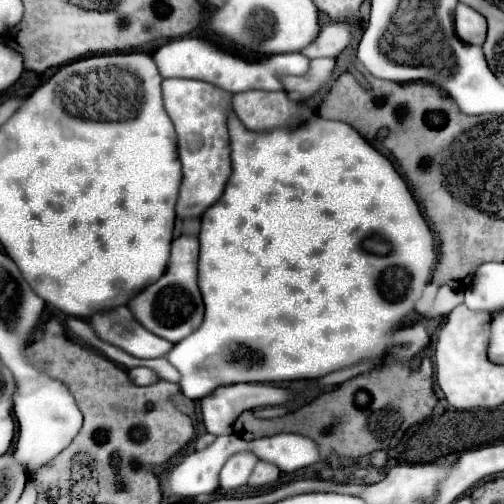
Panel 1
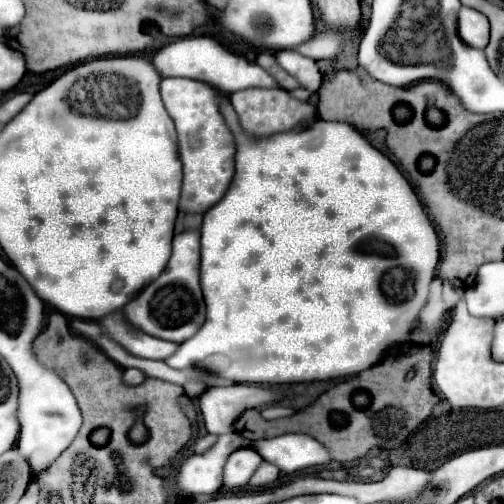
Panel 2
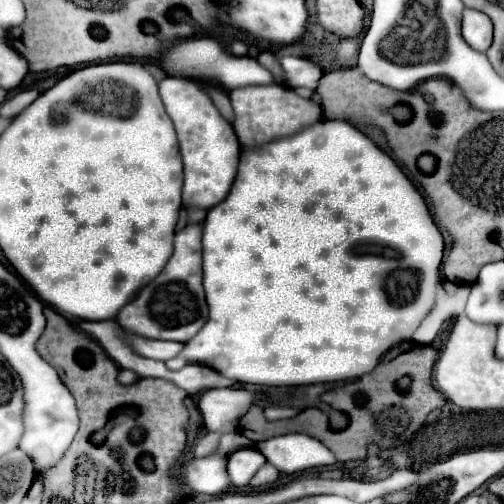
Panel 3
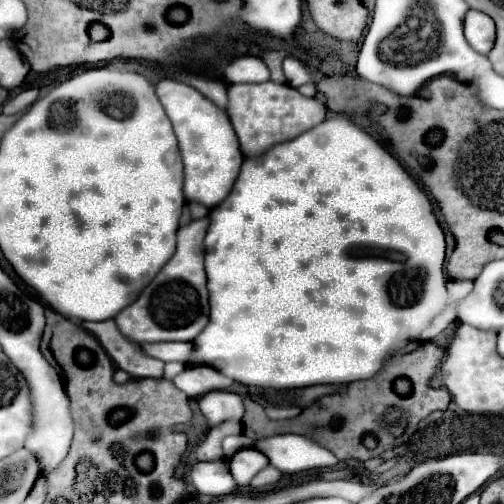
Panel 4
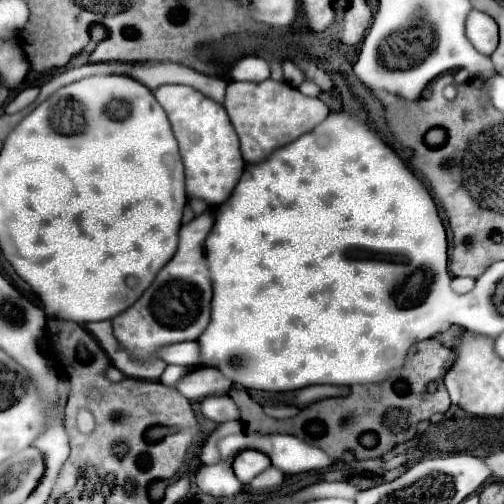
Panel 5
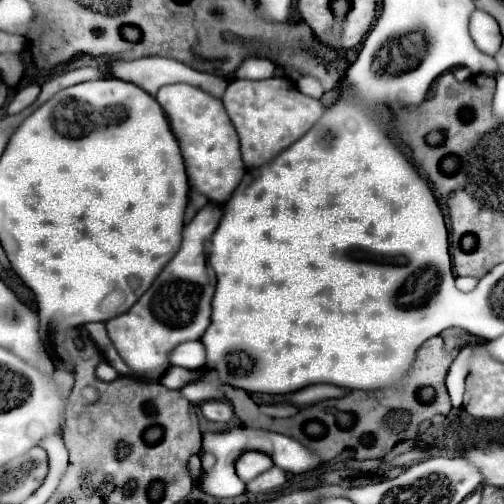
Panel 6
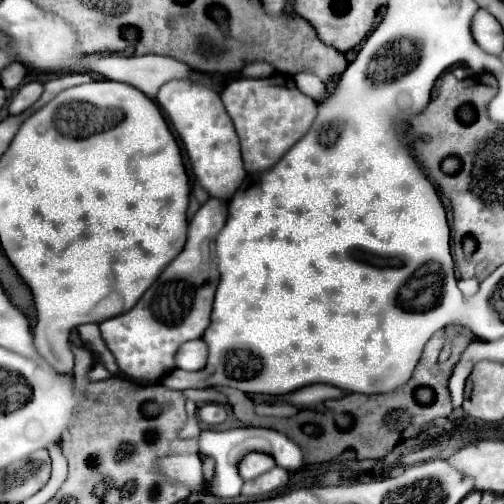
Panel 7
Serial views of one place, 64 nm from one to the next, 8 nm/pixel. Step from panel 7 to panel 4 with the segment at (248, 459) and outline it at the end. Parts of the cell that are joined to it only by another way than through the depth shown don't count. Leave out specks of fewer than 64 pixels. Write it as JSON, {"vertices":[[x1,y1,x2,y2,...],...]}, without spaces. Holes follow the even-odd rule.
{"vertices":[[244,448,244,450,238,450,232,458,230,458,230,472,236,480,238,486,248,486,250,480,262,470,268,466,268,458,254,450,254,448]]}

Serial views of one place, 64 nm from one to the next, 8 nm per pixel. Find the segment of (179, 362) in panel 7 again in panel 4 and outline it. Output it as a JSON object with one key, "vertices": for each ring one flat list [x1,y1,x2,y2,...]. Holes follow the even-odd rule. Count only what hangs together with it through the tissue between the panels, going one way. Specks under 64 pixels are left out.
{"vertices":[[156,342,156,344,142,344,142,352,162,362,188,362,188,352,192,344,188,342]]}

